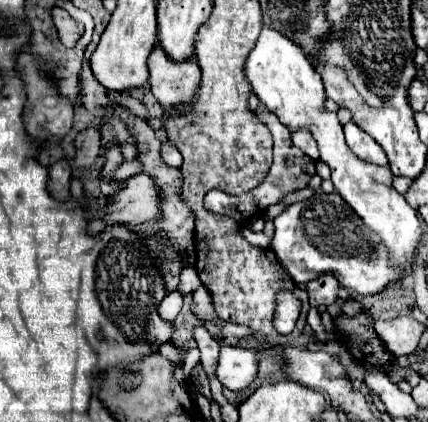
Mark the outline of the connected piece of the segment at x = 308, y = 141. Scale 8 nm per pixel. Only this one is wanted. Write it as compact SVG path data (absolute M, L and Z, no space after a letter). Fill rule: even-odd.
M292 132L292 142L294 146L300 146L300 150L308 156L312 156L314 160L320 160L320 154L318 154L318 146L314 142L314 138L308 134L308 132Z

